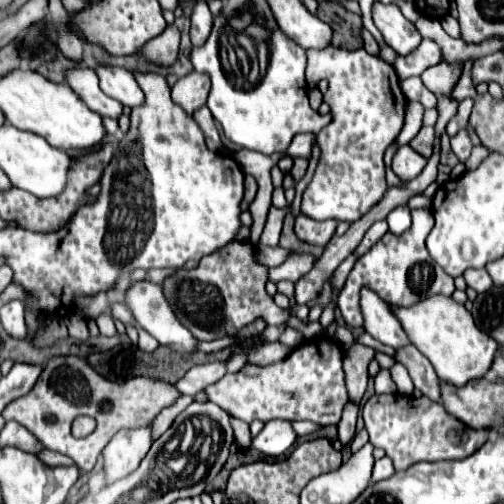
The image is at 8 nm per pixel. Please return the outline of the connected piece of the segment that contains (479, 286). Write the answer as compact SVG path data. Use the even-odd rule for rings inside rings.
M469 268L469 270L463 272L463 278L465 278L467 286L473 288L475 292L487 292L493 286L491 276L487 274L485 268L479 268L479 270L477 268Z

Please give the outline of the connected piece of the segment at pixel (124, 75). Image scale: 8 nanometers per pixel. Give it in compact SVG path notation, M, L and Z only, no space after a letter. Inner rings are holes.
M97 66L95 72L99 76L99 86L107 96L119 100L123 106L129 108L143 104L145 96L129 70L119 66Z

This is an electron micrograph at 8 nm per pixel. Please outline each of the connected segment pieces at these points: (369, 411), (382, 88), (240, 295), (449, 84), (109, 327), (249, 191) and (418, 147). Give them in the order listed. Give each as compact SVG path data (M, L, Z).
M375 394L367 400L361 410L369 440L375 448L383 448L385 454L393 460L395 470L405 470L421 460L449 460L449 458L467 458L477 452L489 436L489 428L473 430L457 418L449 416L439 402L429 400L427 396L403 396L403 394Z
M309 48L305 76L310 89L316 88L319 80L328 81L323 102L331 108L331 122L317 134L321 156L303 192L301 212L313 220L335 218L355 222L369 212L387 190L383 154L405 124L407 98L401 92L395 68L379 56L367 54L363 48Z
M249 240L229 242L217 252L205 256L193 270L175 270L163 280L163 294L173 308L177 320L189 328L197 340L215 340L235 336L243 326L257 318L265 318L271 326L287 324L289 310L279 308L267 294L265 282L269 268L255 260L257 246Z
M441 62L437 66L429 66L421 74L421 80L433 94L451 94L459 74L461 74L461 64Z
M103 312L103 314L99 314L99 316L95 318L95 322L97 322L97 326L99 326L99 332L101 332L103 336L115 336L115 334L117 334L111 314Z
M245 176L245 196L243 196L243 206L245 204L251 204L253 202L253 198L255 198L255 194L257 194L257 182L255 182L255 178L253 176Z
M425 126L425 128L419 130L419 134L411 140L409 146L411 146L415 152L419 152L421 156L429 158L431 152L433 152L433 140L435 140L435 132L433 132L433 128L431 128L431 126Z

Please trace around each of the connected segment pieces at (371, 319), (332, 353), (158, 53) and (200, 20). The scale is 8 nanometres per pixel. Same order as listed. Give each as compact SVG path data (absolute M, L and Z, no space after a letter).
M361 288L361 314L363 314L363 328L381 344L401 348L409 344L405 330L401 328L399 320L393 316L389 306L371 290Z
M313 338L307 340L303 346L295 348L285 360L269 364L269 366L255 366L247 364L235 374L225 374L219 382L205 388L211 402L219 404L223 410L233 414L235 418L245 420L247 424L253 420L269 422L273 418L281 420L309 420L319 426L337 424L341 420L341 410L347 402L347 388L345 388L345 374L343 374L343 350L337 342L327 338Z
M167 26L157 38L149 40L143 46L143 56L163 66L173 64L177 52L179 52L179 30L175 26Z
M197 2L191 14L191 44L203 46L211 34L211 26L213 26L213 16L207 8L207 2Z

